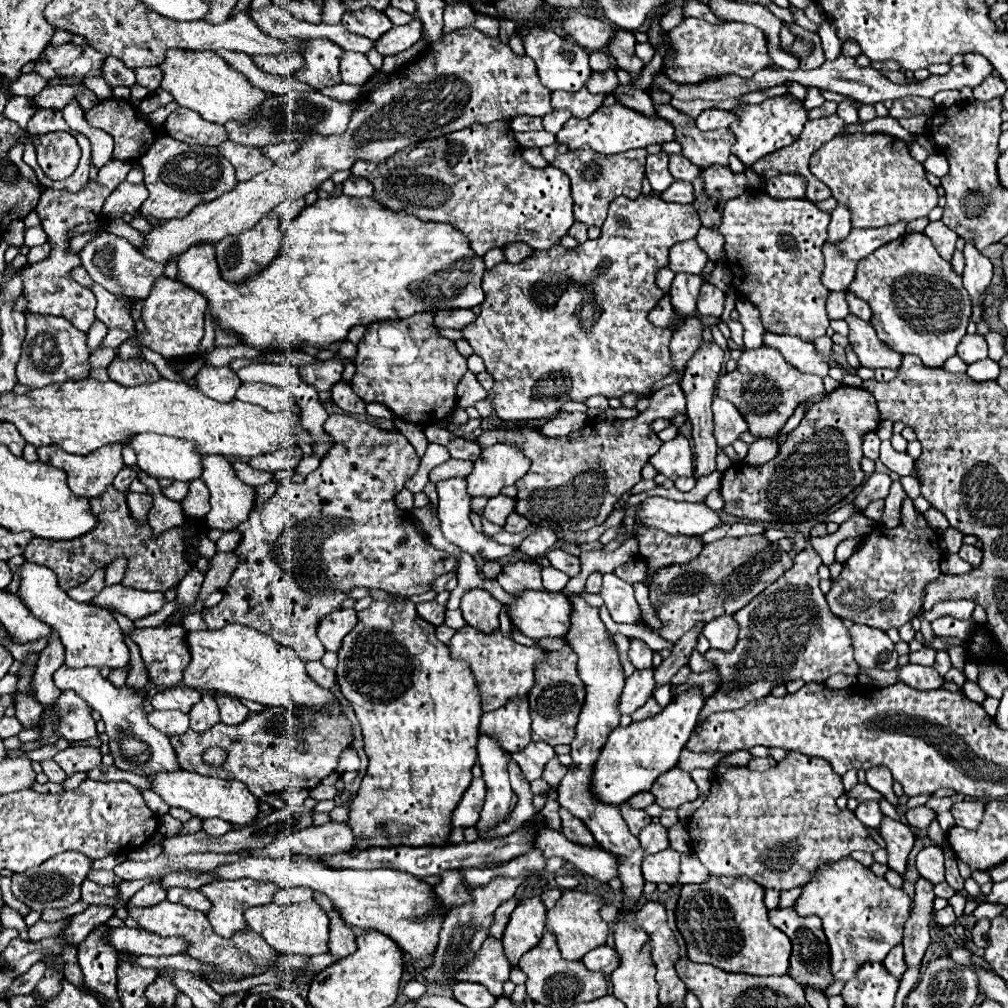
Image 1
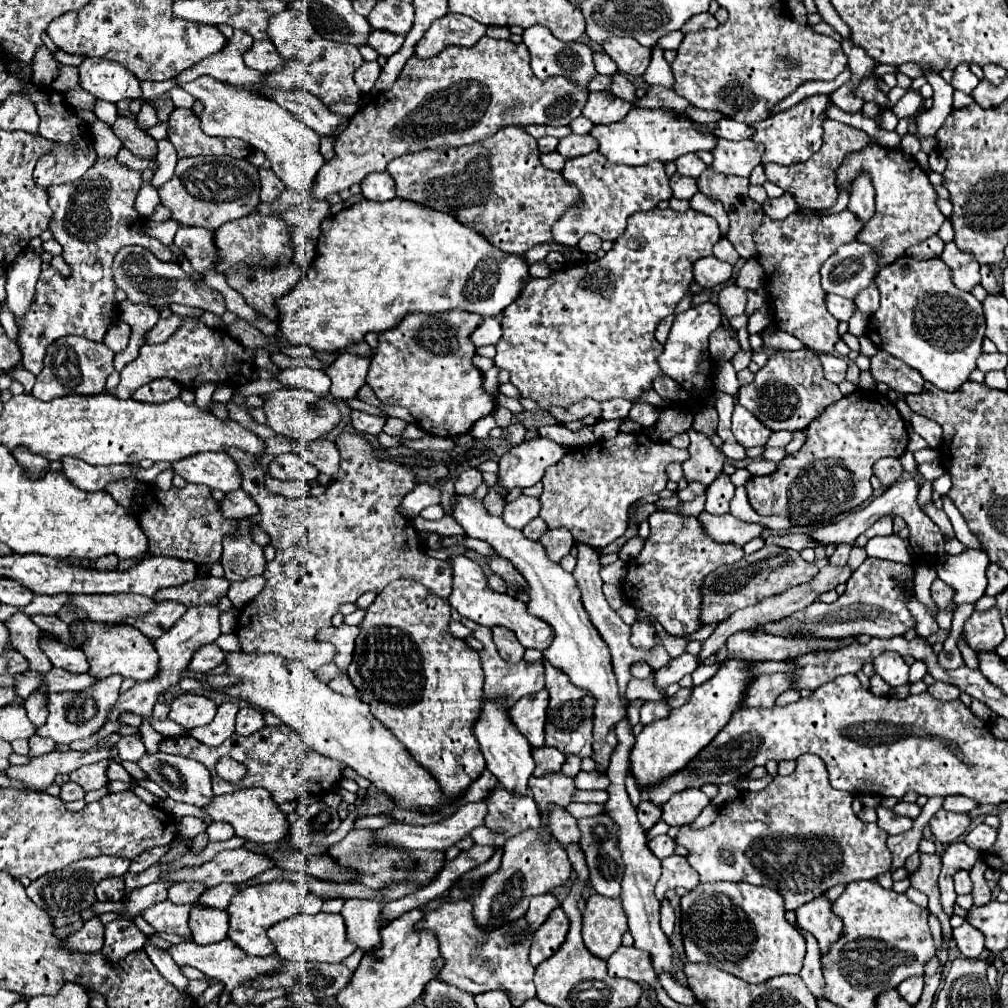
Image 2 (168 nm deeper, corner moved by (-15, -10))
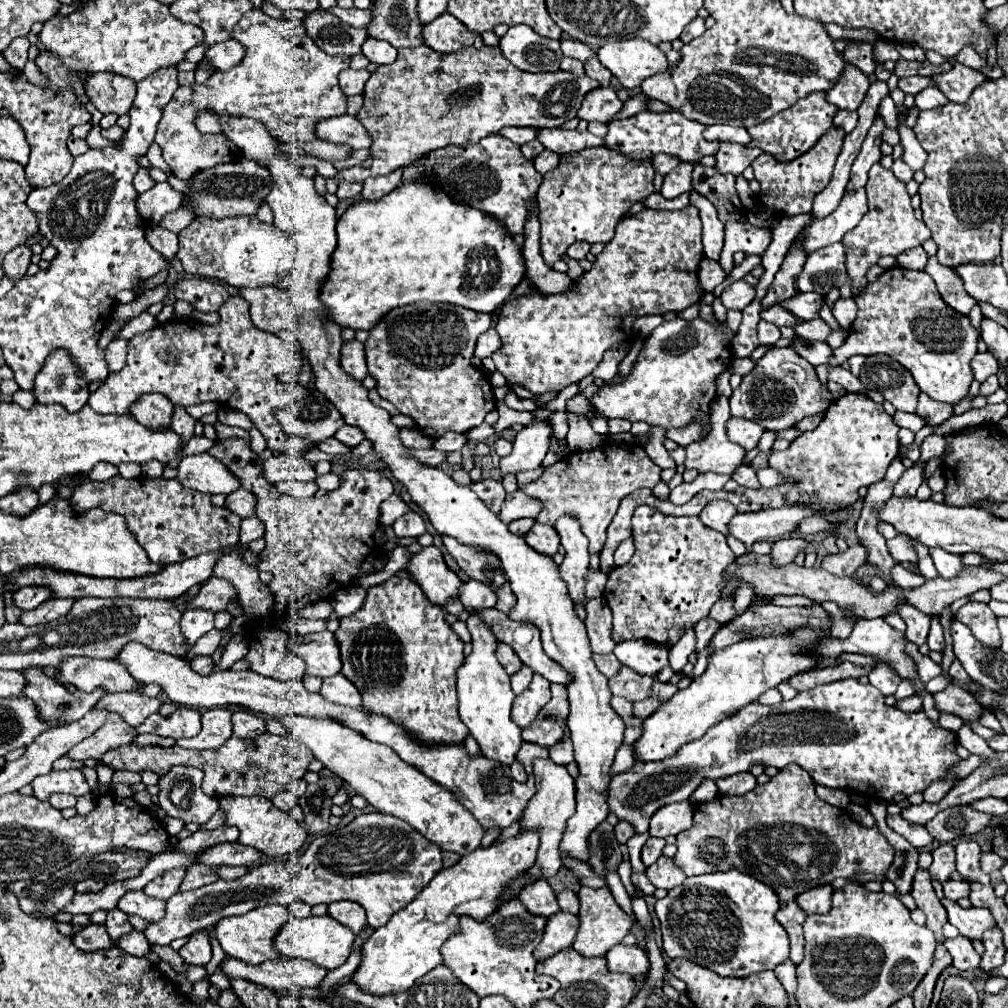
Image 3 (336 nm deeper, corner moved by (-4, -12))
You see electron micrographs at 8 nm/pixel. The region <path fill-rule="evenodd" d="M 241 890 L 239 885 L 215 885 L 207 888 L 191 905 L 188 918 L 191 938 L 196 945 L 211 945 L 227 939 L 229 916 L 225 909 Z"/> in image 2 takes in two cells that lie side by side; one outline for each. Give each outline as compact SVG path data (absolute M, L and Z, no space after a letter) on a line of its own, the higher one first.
M215 885L215 887L207 888L206 891L198 897L195 904L211 907L212 909L225 910L227 905L231 903L231 899L235 897L235 894L240 893L241 890L242 888L239 887L239 885Z
M193 904L189 915L191 938L196 945L211 945L227 939L228 912Z

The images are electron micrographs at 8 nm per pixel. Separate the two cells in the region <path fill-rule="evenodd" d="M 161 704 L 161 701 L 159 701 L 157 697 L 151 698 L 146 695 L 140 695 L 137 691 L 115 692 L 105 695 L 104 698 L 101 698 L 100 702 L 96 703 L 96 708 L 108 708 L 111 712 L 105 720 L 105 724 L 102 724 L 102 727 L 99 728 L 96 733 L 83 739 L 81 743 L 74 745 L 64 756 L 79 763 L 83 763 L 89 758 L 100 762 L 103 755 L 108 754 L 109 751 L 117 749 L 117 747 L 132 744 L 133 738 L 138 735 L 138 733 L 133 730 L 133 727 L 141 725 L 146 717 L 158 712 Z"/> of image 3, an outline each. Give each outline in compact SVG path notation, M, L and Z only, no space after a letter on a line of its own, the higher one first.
M137 691L115 692L101 698L96 708L108 708L111 713L118 713L128 725L135 727L141 725L149 715L158 712L161 704L157 697L140 695Z
M112 712L96 733L74 745L64 756L79 763L89 758L100 762L103 755L108 754L109 751L132 744L136 735L138 733L133 730L132 725L128 725L118 713Z

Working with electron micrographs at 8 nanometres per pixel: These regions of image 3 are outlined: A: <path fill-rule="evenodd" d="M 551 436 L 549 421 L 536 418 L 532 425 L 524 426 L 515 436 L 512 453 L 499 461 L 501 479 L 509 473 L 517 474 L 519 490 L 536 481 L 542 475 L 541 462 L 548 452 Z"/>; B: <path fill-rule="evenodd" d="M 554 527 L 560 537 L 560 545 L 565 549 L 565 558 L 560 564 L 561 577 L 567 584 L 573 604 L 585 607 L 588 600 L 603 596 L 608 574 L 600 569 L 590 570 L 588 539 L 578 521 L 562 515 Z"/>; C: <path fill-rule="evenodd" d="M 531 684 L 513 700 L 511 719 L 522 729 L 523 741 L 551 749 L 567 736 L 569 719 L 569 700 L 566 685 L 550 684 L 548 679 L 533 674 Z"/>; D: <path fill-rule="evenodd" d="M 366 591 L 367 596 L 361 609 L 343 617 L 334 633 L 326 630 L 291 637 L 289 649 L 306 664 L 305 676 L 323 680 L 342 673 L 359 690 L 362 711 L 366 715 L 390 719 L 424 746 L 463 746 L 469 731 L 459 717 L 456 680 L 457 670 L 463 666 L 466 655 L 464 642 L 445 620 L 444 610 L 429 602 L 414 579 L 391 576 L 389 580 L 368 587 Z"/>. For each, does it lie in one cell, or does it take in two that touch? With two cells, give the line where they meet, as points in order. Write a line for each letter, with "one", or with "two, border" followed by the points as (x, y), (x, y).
A: two, border (542, 466), (535, 469), (521, 470), (517, 474)
B: two, border (590, 570), (585, 575), (584, 592), (587, 600)
C: two, border (550, 684), (550, 698), (538, 711), (536, 717), (522, 730)
D: two, border (334, 633), (339, 648), (340, 672)

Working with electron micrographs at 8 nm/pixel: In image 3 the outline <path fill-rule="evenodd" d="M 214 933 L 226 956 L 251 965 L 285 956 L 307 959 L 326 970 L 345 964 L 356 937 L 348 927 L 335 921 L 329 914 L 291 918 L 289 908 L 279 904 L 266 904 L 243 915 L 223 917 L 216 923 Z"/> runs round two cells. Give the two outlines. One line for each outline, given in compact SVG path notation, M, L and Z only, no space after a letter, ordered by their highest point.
M266 904L251 909L243 915L223 917L215 925L215 937L218 939L226 956L241 960L251 965L264 963L268 959L282 957L274 949L273 938L279 927L291 918L289 908L279 904Z
M329 914L322 916L309 916L304 918L290 918L277 931L272 944L280 955L286 958L307 959L326 970L341 967L352 952L356 934L348 927L335 921Z

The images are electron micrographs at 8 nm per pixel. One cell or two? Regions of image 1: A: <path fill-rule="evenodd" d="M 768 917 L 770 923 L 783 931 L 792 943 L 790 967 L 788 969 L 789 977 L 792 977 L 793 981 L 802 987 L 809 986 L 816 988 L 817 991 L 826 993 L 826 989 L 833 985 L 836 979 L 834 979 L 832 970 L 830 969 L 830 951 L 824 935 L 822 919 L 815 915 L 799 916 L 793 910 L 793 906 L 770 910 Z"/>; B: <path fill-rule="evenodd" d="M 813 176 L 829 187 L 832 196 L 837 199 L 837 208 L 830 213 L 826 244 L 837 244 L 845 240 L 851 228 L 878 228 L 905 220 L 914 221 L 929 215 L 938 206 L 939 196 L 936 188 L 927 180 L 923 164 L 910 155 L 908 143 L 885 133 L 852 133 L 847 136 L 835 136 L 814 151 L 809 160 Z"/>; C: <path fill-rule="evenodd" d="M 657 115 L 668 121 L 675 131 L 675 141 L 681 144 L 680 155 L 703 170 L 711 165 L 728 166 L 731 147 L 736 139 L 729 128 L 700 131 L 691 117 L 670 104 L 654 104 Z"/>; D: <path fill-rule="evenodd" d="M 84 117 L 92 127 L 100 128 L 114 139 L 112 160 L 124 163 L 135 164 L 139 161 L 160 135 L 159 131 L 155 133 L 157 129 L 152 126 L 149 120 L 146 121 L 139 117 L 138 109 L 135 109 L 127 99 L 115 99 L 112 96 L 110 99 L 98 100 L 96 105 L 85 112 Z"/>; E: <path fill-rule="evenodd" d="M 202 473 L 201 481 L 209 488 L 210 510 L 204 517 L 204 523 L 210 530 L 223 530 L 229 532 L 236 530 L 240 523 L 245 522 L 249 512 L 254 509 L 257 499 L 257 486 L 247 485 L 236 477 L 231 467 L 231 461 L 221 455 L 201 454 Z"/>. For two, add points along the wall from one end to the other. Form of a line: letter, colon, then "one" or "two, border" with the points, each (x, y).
A: one
B: two, border (839, 204), (842, 203), (847, 208), (852, 227)
C: one
D: one
E: one

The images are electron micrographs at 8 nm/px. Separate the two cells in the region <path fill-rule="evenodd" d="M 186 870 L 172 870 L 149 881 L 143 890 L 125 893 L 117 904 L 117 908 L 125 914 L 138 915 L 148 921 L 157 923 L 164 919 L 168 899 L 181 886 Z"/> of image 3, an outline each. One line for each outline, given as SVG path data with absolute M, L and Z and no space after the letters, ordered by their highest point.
M186 870L167 871L164 875L157 876L156 879L149 881L148 885L143 889L143 893L154 899L167 902L172 895L178 893L185 872Z
M135 890L125 893L119 899L117 908L125 914L138 915L150 924L164 919L166 905L165 900L149 897L143 893L143 890Z

